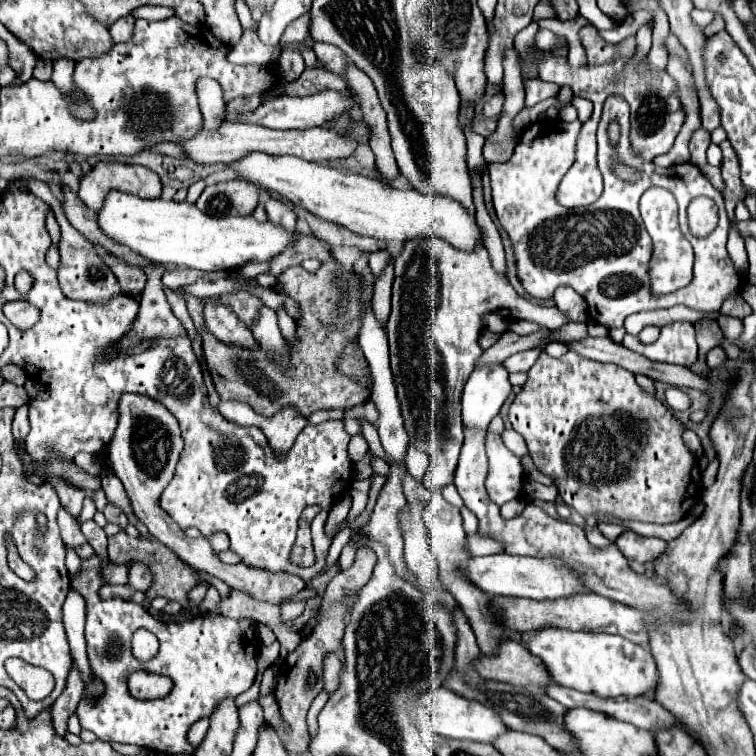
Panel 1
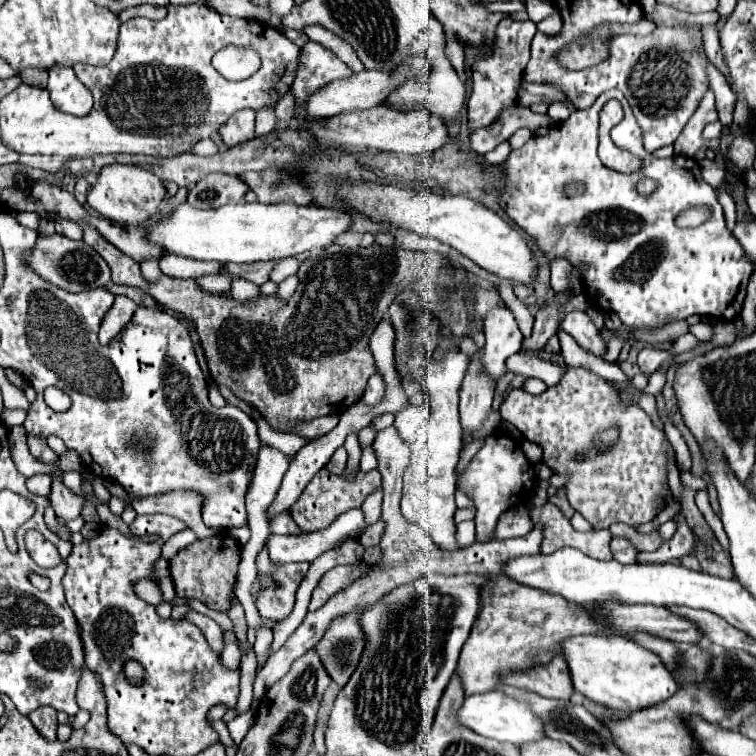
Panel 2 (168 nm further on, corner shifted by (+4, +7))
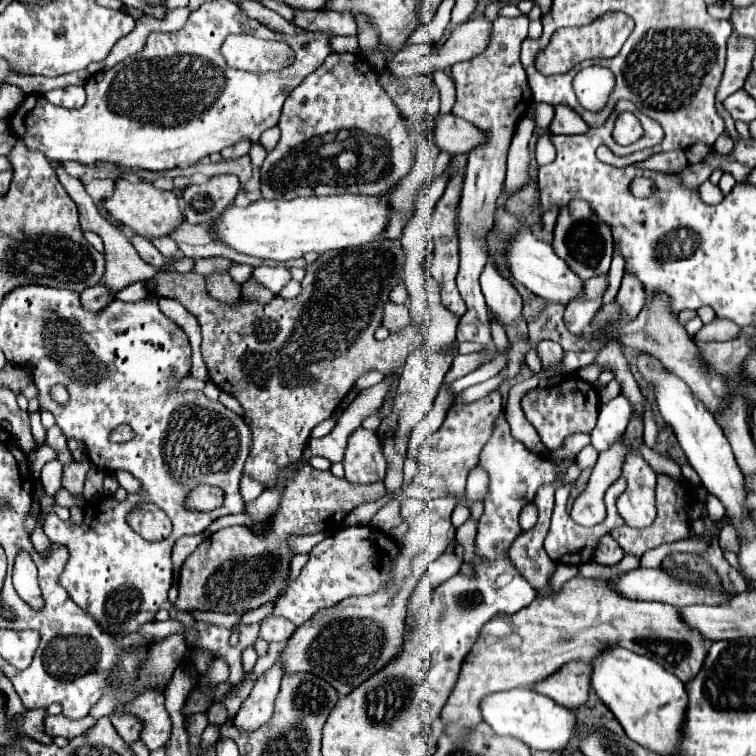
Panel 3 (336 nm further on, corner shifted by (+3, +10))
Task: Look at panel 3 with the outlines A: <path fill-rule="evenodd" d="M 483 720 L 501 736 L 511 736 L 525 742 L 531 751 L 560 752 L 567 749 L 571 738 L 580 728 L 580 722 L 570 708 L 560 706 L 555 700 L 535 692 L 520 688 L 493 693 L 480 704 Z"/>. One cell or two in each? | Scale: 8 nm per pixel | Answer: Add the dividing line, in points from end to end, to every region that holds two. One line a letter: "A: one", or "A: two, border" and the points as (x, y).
A: one

